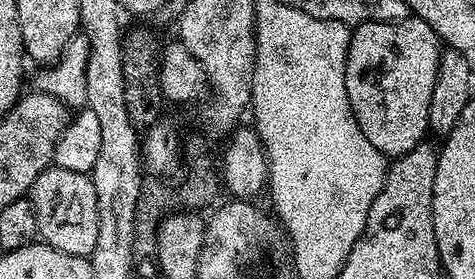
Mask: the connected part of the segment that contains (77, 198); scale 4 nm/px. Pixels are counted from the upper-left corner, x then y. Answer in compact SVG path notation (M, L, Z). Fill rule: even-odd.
M49 166L30 186L28 198L36 209L36 221L41 242L69 255L88 257L96 245L100 229L96 189L90 175L72 173L72 169Z

